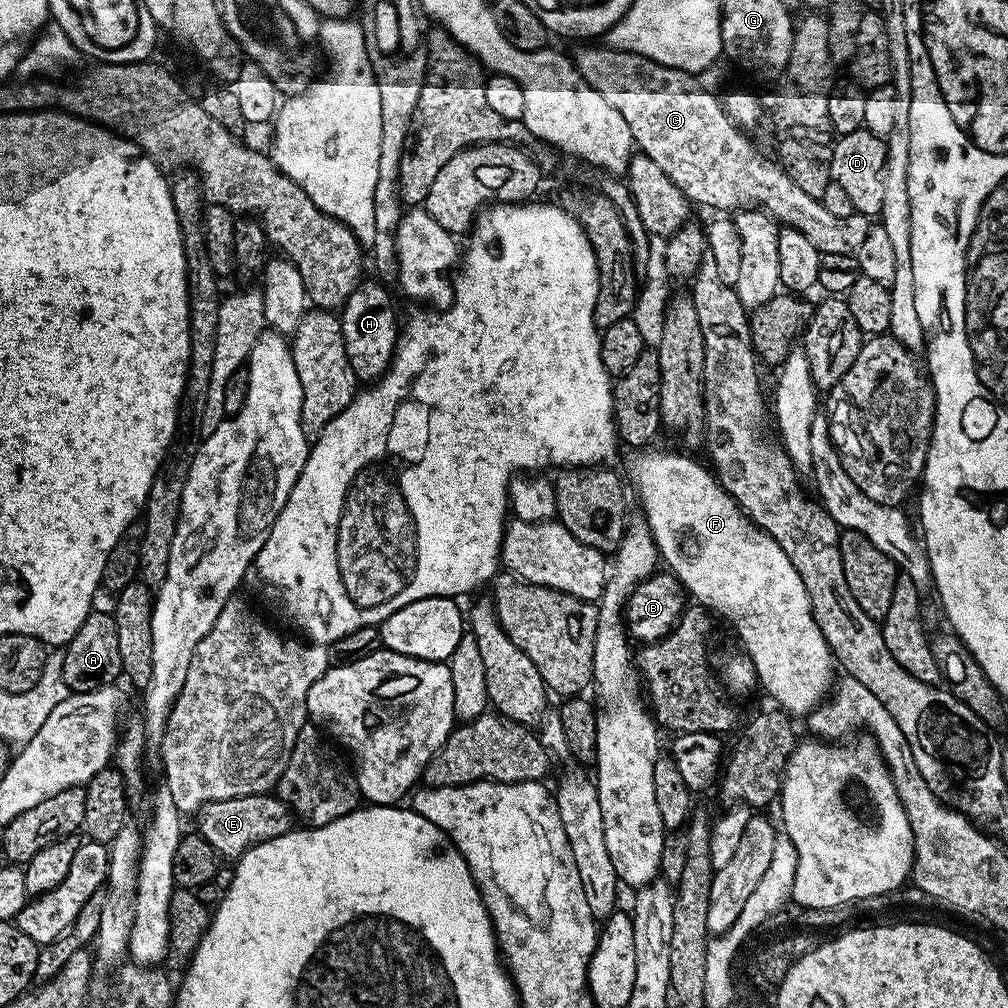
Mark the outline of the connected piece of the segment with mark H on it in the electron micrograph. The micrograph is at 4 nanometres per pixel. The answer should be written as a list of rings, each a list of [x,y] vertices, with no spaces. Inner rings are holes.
[[[365,279],[350,294],[350,298],[339,309],[342,338],[346,346],[346,358],[354,370],[357,381],[375,382],[384,375],[392,356],[396,353],[398,339],[398,320],[392,296],[380,284]]]

